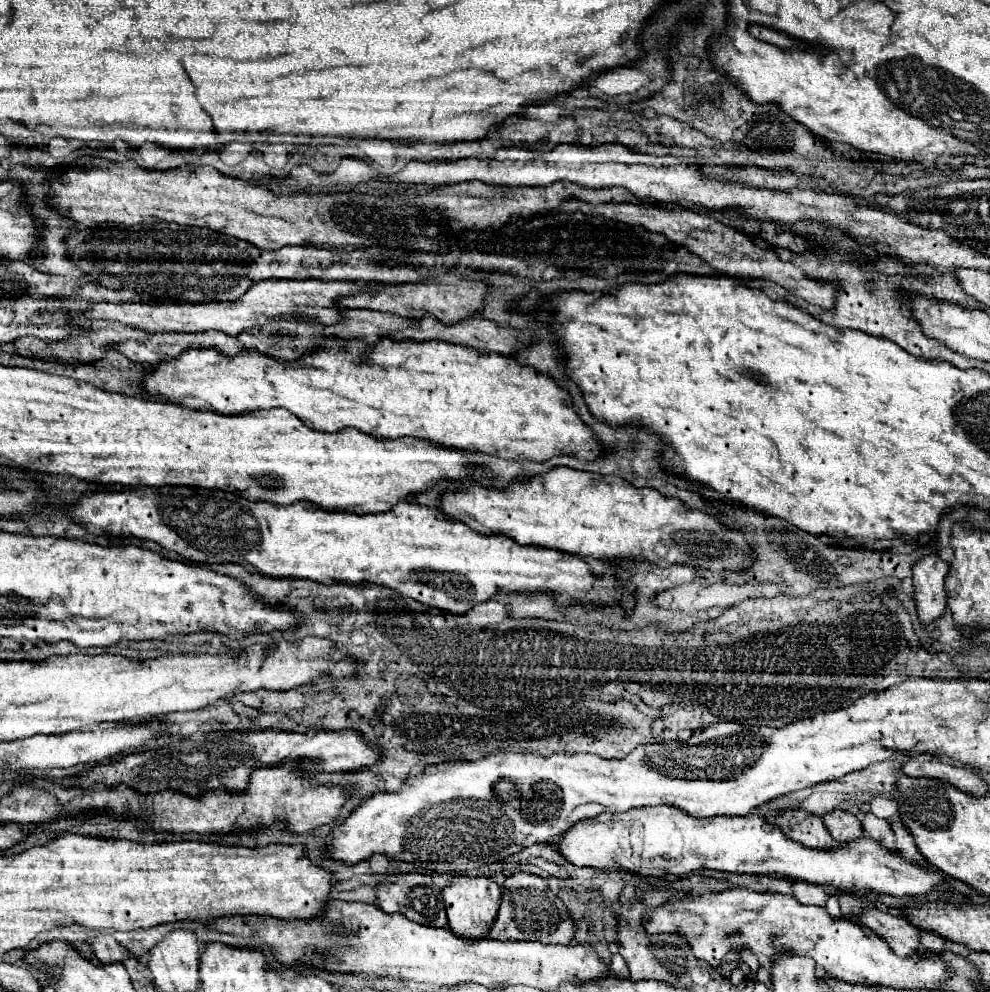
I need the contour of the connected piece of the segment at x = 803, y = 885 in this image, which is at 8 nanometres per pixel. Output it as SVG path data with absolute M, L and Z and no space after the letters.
M794 880L792 882L792 888L794 888L794 896L798 902L802 904L814 904L814 906L824 906L828 896L824 892L822 886L816 886L816 884L810 884L810 882L798 882Z

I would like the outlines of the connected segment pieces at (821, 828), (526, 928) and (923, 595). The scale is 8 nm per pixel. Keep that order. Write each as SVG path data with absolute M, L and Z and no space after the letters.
M796 808L780 810L776 816L776 824L788 838L798 840L800 844L810 848L832 848L836 844L826 826L822 824L820 816L808 814L800 822L794 822L794 818L796 818Z
M530 876L528 886L504 886L500 910L488 930L488 936L498 940L538 940L546 944L570 944L576 930L578 926L570 916L566 904L548 888L546 880L540 876Z
M928 554L912 566L914 600L920 622L928 624L946 612L946 588L944 578L948 564L938 554Z

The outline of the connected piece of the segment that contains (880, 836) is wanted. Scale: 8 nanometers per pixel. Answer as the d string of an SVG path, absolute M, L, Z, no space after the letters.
M866 812L862 816L862 828L864 828L864 834L866 836L882 842L886 848L890 848L890 850L896 848L894 846L894 832L892 832L888 820L882 820L882 818L874 816L872 812Z

